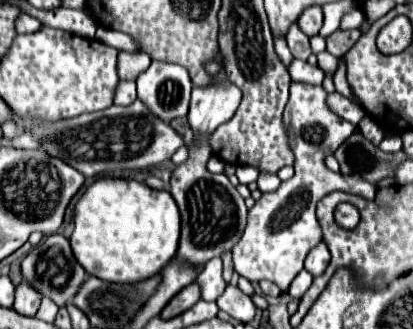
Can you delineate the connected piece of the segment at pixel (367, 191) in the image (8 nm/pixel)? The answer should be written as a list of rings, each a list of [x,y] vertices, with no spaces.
[[[292,83],[290,85],[290,101],[286,105],[286,121],[288,121],[288,145],[296,157],[294,161],[294,177],[284,181],[276,191],[264,193],[256,205],[248,211],[248,225],[234,253],[234,269],[246,277],[248,281],[274,281],[282,291],[288,291],[292,279],[302,271],[304,259],[308,251],[322,241],[320,225],[316,219],[316,203],[332,191],[348,191],[362,195],[364,199],[374,199],[376,187],[368,181],[360,179],[358,173],[342,176],[332,173],[324,165],[324,157],[334,153],[356,129],[352,123],[340,119],[330,111],[326,103],[328,93],[322,85],[308,83]]]

